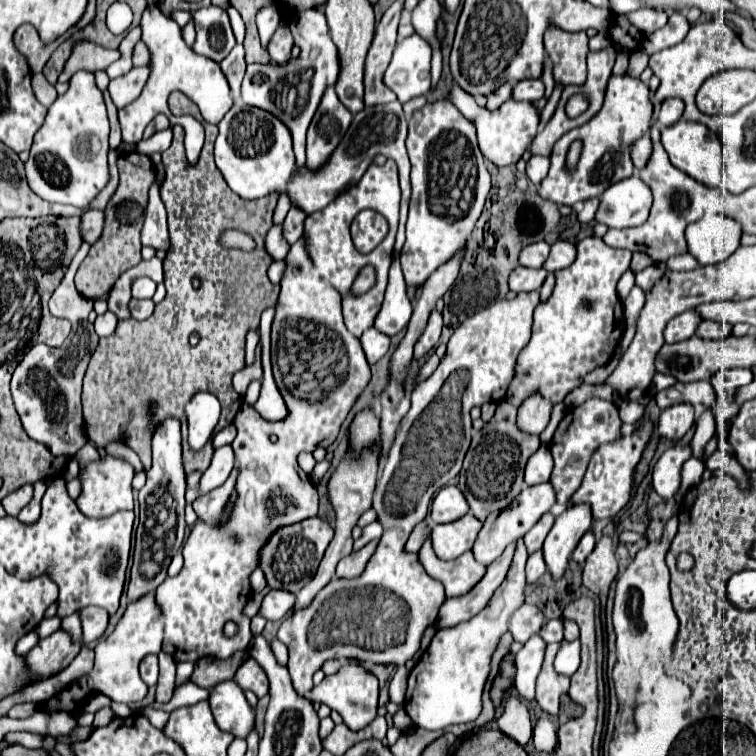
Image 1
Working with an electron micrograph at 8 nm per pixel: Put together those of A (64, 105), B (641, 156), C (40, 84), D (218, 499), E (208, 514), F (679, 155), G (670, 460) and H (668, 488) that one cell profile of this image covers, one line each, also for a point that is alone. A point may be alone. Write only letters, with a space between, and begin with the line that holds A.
A
B
C
D E
F
G H

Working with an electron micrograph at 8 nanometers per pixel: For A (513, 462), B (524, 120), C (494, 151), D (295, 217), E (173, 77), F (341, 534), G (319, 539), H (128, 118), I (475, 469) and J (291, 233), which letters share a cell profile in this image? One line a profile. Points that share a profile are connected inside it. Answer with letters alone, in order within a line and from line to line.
A I
B C
D J
E H
F
G

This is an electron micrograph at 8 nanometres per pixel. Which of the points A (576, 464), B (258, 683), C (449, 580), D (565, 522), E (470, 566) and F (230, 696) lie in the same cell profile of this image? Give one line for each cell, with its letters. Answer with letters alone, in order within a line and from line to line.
A
B
C E
D
F

